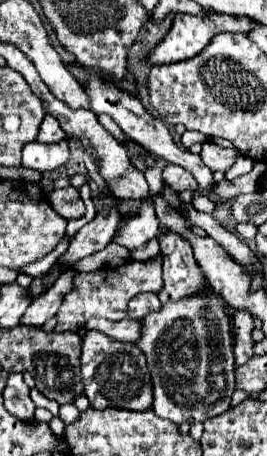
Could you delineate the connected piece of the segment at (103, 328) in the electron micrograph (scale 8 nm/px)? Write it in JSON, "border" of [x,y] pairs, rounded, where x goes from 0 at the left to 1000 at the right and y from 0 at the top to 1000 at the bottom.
{"border":[[[345,700],[315,726],[375,726],[390,735],[412,735],[412,743],[502,752],[524,735],[524,708],[517,700],[457,700],[457,704],[404,704],[404,700]]]}

